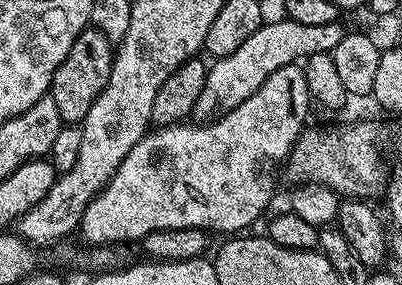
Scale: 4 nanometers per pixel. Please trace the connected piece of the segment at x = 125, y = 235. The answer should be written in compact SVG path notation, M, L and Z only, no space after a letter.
M297 63L287 64L269 75L265 83L249 99L246 99L239 107L235 107L229 114L217 120L206 123L178 123L148 132L129 151L129 155L125 155L121 167L117 167L117 171L111 176L106 187L91 200L89 207L85 207L85 215L79 220L78 232L83 233L84 239L88 241L86 243L88 246L94 247L96 245L118 245L128 243L127 241L139 243L142 242L145 235L149 235L153 231L169 231L170 229L201 229L211 235L214 235L214 233L239 235L250 230L247 228L266 211L267 204L271 201L271 192L275 189L274 183L263 174L263 168L266 165L273 164L274 161L282 162L291 153L292 146L306 126L307 122L305 121L309 113L309 107L311 108L311 102L311 93L308 91L308 83L305 81L302 66Z

